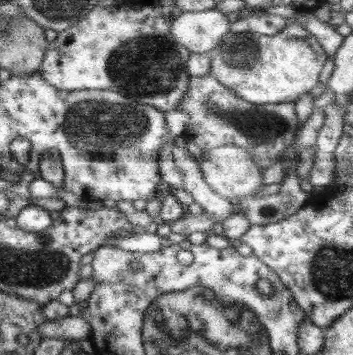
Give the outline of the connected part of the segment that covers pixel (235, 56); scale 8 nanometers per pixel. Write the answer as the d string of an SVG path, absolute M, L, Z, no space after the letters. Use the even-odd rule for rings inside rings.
M293 24L272 36L258 35L254 32L232 33L229 31L208 53L211 57L210 73L238 98L252 104L276 104L286 101L295 103L300 96L318 85L318 76L320 76L324 63L328 60L328 54L318 42L317 37L312 36L300 25Z

